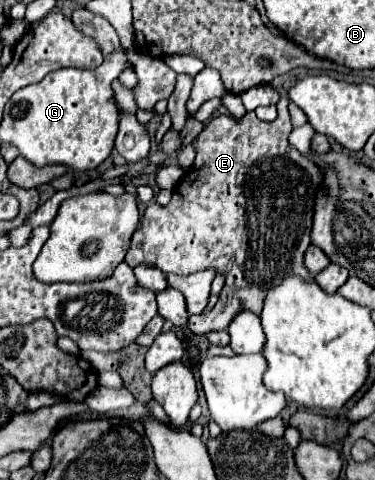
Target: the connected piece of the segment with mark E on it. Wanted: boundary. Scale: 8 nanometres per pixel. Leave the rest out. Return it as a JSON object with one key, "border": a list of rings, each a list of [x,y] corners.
{"border":[[[282,97],[276,107],[278,117],[272,123],[260,121],[254,111],[246,113],[238,123],[234,123],[234,119],[228,115],[212,117],[212,121],[194,141],[196,161],[176,185],[172,201],[166,207],[152,203],[142,217],[140,229],[134,231],[130,251],[124,259],[130,267],[146,263],[150,267],[158,267],[164,273],[176,275],[189,275],[212,267],[226,277],[218,305],[202,315],[188,319],[188,329],[194,335],[208,335],[212,331],[226,329],[230,319],[234,319],[240,309],[250,309],[258,315],[258,311],[262,311],[266,279],[268,287],[276,287],[282,277],[292,273],[302,279],[310,279],[310,273],[304,267],[304,251],[310,245],[314,195],[318,191],[322,173],[288,143],[288,135],[292,131],[288,97]]]}

